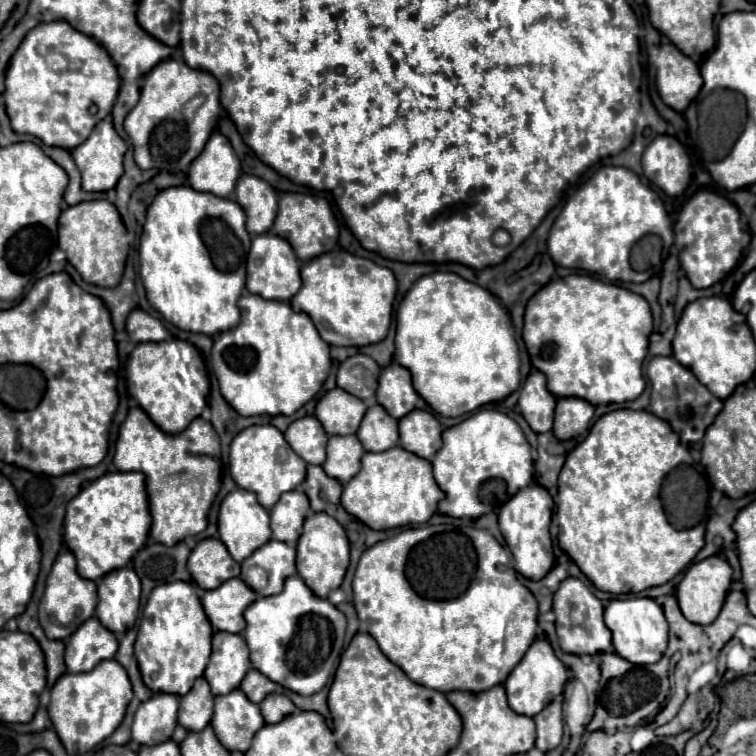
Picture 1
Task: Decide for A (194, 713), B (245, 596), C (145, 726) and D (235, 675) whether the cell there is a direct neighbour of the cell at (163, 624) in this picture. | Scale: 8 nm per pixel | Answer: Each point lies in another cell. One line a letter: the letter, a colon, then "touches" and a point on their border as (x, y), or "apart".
A: touches (191, 686)
B: touches (206, 615)
C: touches (166, 693)
D: touches (210, 654)

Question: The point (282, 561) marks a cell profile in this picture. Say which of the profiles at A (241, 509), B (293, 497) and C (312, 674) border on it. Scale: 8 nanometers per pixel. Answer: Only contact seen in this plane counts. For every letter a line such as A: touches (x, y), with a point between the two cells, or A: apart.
A: touches (256, 549)
B: touches (285, 541)
C: touches (282, 587)

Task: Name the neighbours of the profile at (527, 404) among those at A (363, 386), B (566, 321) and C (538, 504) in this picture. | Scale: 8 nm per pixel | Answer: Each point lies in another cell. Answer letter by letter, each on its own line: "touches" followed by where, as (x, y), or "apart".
A: apart
B: touches (546, 382)
C: apart

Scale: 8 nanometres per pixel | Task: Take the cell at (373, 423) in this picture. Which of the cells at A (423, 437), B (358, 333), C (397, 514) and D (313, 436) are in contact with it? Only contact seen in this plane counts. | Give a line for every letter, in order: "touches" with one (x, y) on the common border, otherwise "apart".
A: touches (398, 432)
B: apart
C: touches (381, 451)
D: apart

